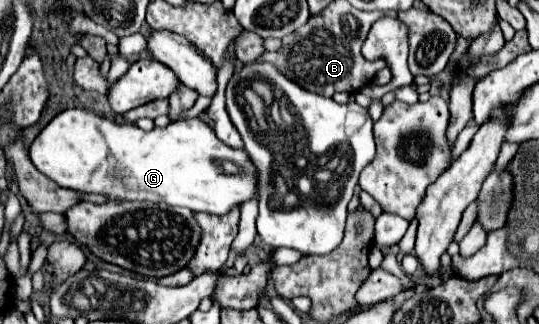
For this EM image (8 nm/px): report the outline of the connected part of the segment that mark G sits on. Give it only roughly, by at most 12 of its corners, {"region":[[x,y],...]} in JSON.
{"region":[[57,114],[29,158],[61,188],[227,214],[245,150],[199,118]]}

